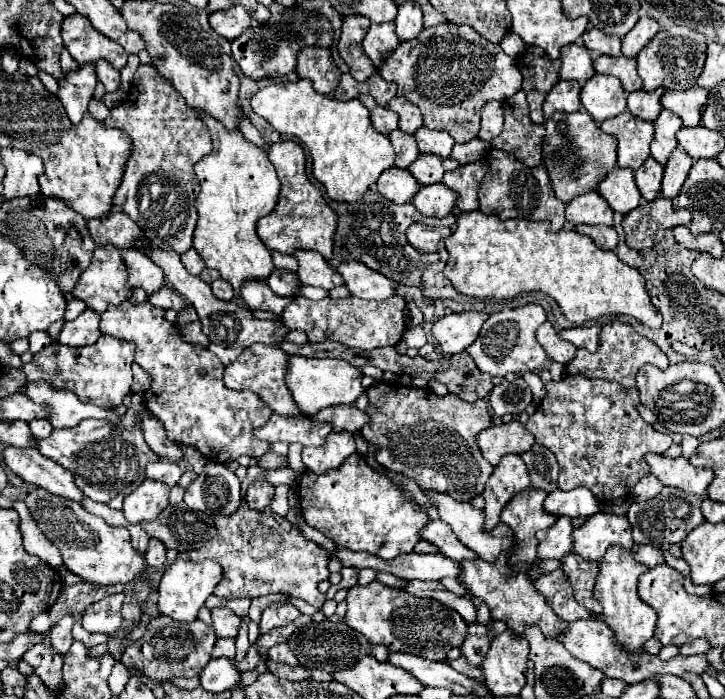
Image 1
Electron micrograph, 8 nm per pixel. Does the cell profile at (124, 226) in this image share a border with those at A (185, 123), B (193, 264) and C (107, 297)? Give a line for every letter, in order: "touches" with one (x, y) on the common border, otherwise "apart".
A: touches (131, 220)
B: apart
C: touches (109, 243)

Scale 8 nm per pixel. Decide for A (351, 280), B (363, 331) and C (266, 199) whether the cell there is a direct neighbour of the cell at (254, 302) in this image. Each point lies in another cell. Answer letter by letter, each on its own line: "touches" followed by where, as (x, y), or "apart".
A: apart
B: touches (287, 305)
C: touches (249, 280)

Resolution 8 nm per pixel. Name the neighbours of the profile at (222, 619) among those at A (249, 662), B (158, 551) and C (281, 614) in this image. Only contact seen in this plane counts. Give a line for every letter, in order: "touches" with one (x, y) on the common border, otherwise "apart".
A: apart
B: apart
C: apart

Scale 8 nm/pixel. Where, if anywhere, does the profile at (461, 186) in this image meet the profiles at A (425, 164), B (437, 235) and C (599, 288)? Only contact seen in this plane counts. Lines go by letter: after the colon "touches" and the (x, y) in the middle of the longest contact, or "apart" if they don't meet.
A: touches (447, 171)
B: apart
C: touches (468, 211)

